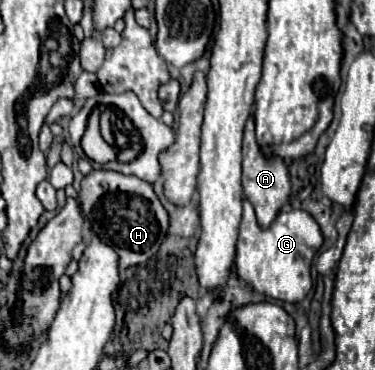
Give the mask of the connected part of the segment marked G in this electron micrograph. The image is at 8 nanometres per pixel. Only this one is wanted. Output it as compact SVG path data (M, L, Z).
M243 198L243 218L237 238L235 272L237 276L251 284L257 292L273 300L301 302L311 290L311 264L315 254L323 244L319 224L305 210L279 212L269 228L261 228L255 210L247 198Z

